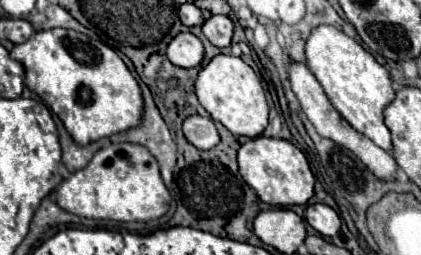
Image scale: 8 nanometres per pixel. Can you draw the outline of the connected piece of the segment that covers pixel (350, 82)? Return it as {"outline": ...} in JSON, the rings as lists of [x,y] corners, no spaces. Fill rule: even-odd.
{"outline":[[[319,25],[311,29],[305,43],[307,67],[321,83],[327,99],[339,111],[339,115],[359,133],[369,137],[377,147],[391,151],[391,133],[383,123],[383,109],[395,99],[389,71],[377,63],[377,59],[365,51],[355,39],[331,25]]]}

